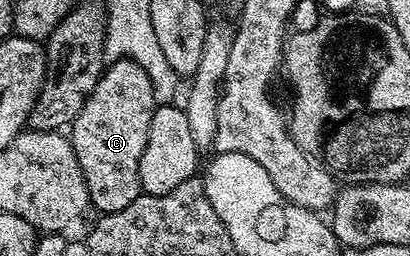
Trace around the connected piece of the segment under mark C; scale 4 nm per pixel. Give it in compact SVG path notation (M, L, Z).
M121 58L112 61L104 69L103 75L97 80L97 88L93 88L89 100L85 100L85 108L77 112L74 122L71 123L71 147L77 156L77 164L81 164L81 172L85 176L85 184L91 197L91 206L99 209L100 215L121 212L129 208L133 200L139 198L141 152L145 152L145 144L149 140L149 124L153 120L156 105L155 89L147 73L135 62Z

